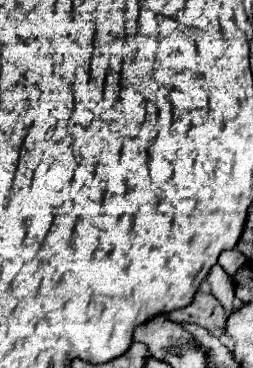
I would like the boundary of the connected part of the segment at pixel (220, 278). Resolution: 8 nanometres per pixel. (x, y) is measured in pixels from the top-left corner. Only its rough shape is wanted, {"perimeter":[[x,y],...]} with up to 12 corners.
{"perimeter":[[216,264],[206,282],[212,296],[234,310],[234,288],[230,276]]}

